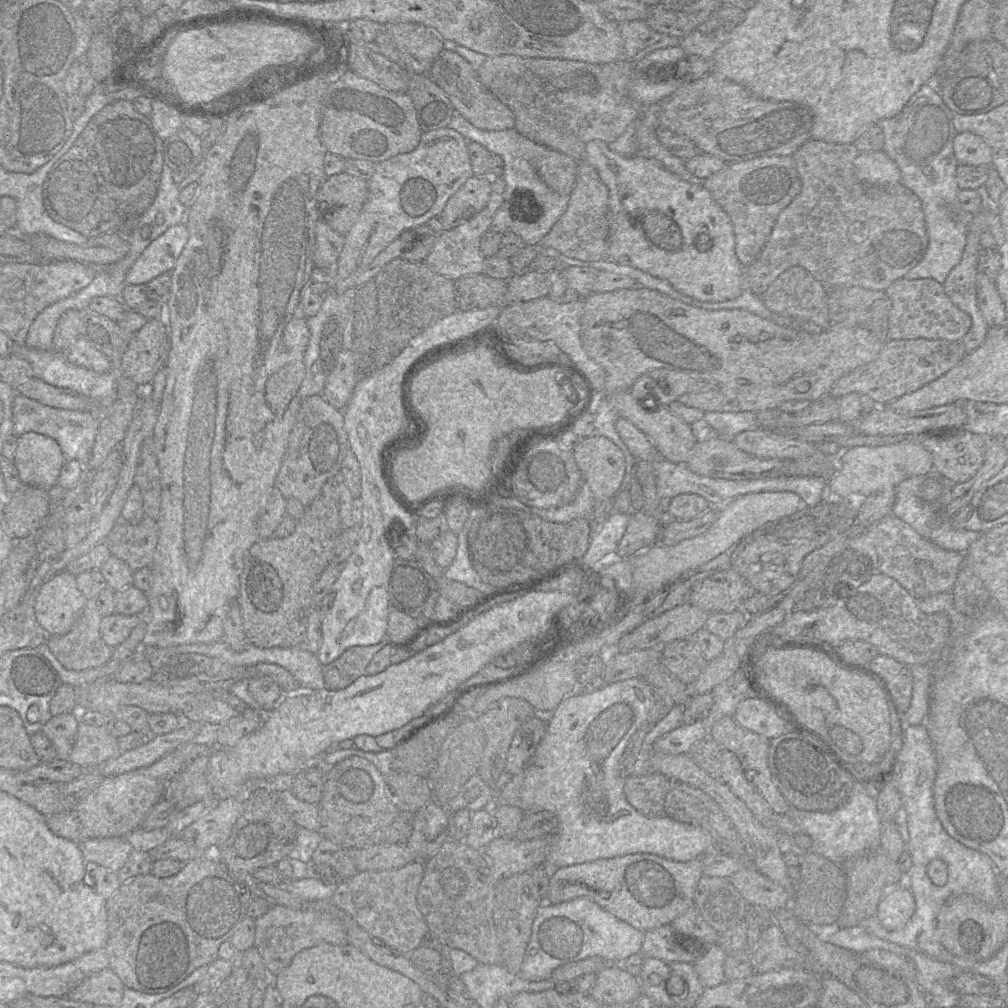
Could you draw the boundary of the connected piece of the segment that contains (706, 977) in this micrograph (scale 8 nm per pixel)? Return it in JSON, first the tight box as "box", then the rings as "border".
{"box":[694,944,727,988],"border":[[[714,944],[698,959],[694,967],[704,988],[715,987],[726,981],[724,963],[727,953]]]}

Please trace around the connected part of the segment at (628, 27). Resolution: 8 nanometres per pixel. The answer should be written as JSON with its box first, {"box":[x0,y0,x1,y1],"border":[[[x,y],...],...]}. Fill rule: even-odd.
{"box":[619,20,680,60],"border":[[[644,20],[627,21],[619,24],[623,41],[623,58],[639,60],[660,48],[677,46],[680,38],[653,30]]]}

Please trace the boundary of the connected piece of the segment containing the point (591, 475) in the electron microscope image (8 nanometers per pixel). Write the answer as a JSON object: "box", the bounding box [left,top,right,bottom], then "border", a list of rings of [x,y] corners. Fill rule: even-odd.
{"box":[572,435,626,538],"border":[[[601,435],[583,438],[572,453],[583,481],[595,498],[595,509],[592,514],[589,517],[579,517],[589,519],[593,538],[600,532],[604,522],[612,513],[611,500],[621,490],[626,473],[626,461],[622,451],[611,440]]]}

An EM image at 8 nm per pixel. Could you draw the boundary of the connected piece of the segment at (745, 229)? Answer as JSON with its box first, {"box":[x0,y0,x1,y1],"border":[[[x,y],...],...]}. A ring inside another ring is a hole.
{"box":[702,156,802,266],"border":[[[764,156],[728,163],[702,184],[730,217],[735,252],[741,265],[750,266],[767,243],[779,213],[801,192],[802,182],[792,156]]]}

